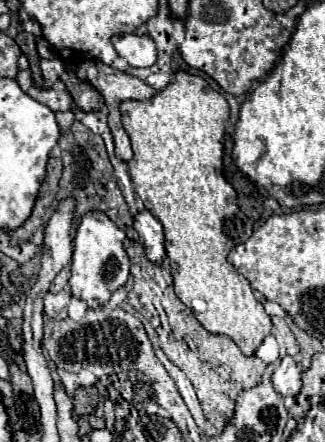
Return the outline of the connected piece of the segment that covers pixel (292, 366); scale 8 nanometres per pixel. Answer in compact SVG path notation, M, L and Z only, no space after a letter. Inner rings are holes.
M292 356L282 358L272 376L272 384L282 396L296 396L302 390L302 368Z

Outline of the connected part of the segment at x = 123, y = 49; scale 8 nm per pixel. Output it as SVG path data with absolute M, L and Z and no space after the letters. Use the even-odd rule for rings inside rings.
M122 34L122 36L112 38L112 44L114 44L116 52L130 66L144 68L144 66L152 66L158 60L156 44L154 44L154 40L148 34L144 34L144 36L138 36L138 34Z

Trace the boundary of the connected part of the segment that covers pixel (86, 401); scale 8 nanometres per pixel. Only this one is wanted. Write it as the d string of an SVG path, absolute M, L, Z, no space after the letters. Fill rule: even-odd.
M78 388L74 394L74 416L84 416L92 414L98 402L98 392L94 388Z

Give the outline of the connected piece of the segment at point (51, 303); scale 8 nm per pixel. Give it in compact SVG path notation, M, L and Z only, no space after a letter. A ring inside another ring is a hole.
M66 286L62 292L58 294L46 294L44 298L44 312L50 316L50 318L56 318L56 320L62 320L68 316L68 304L72 300L72 294L70 294L70 288Z

